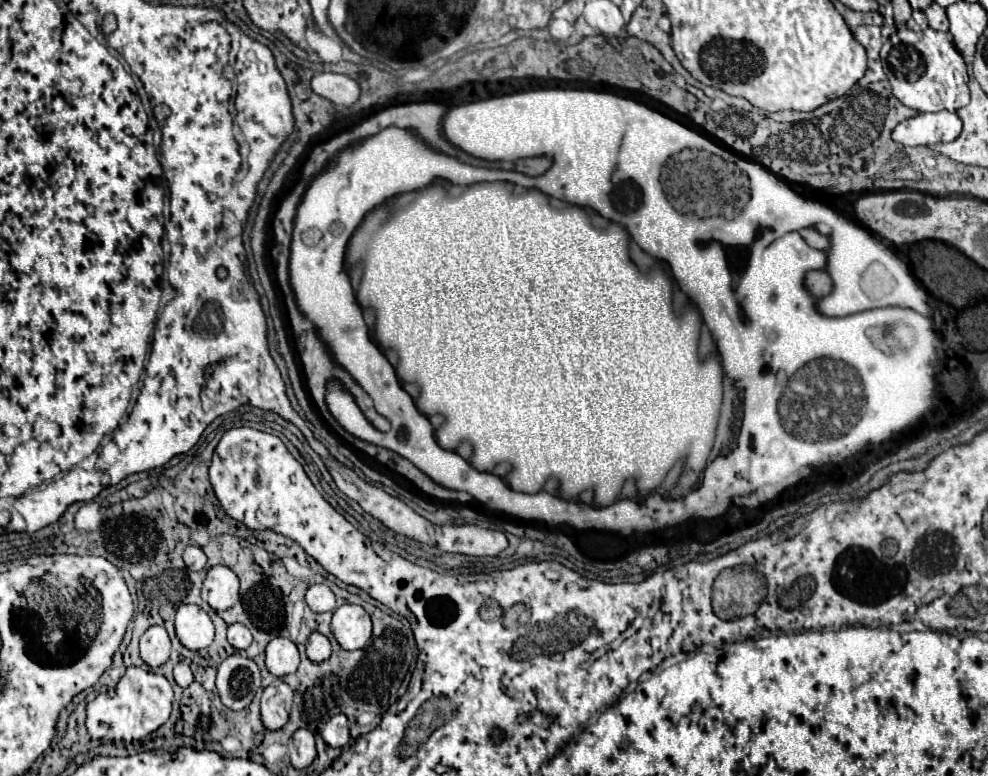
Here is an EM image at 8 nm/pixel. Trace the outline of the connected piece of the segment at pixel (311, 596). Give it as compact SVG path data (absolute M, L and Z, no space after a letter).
M312 584L306 590L306 604L314 610L314 612L330 612L336 608L334 602L334 592L326 586L326 584Z

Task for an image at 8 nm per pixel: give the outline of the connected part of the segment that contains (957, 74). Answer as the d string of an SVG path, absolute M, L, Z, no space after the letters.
M900 26L890 42L892 48L884 62L884 72L892 84L894 96L904 106L918 112L954 112L970 102L966 64L956 46L952 46L948 32L938 32L932 28L914 32Z

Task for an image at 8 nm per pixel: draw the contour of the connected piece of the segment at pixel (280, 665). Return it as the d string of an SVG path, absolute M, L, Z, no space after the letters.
M276 636L274 640L270 640L270 644L266 646L266 668L270 674L282 678L286 674L296 672L298 664L300 664L300 654L290 638Z

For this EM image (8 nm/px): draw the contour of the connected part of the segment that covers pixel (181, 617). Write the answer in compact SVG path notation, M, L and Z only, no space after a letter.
M184 604L176 612L176 636L188 650L202 650L214 640L214 624L200 606Z

